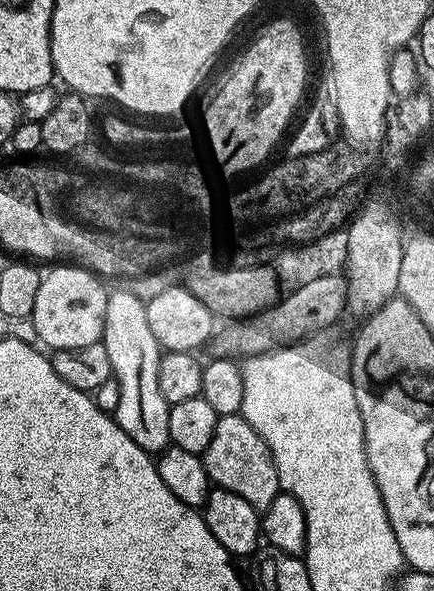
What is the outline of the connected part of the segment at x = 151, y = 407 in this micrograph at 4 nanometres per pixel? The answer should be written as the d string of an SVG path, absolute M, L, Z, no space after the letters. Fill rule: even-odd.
M110 290L105 318L105 335L137 335L120 347L117 343L108 344L113 378L119 385L119 405L115 412L117 423L143 450L150 453L164 452L170 446L167 417L170 403L159 389L159 361L163 348L151 336L151 325L145 312L146 300L140 299L133 291Z

